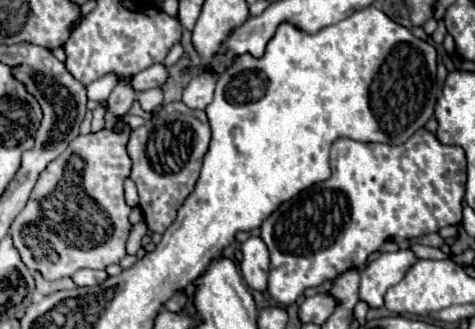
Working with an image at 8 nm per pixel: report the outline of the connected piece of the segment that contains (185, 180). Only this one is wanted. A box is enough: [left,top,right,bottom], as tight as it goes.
[127,101,211,233]

